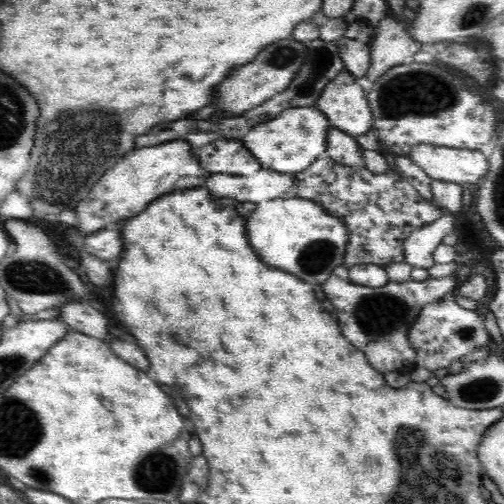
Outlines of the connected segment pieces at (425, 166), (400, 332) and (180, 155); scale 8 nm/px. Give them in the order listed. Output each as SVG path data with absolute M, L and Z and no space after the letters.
M420 143L412 148L408 157L429 178L446 182L479 184L489 169L489 160L474 149Z
M452 273L443 278L427 278L423 281L409 280L404 283L388 281L384 286L372 288L354 284L337 275L330 275L322 283L322 292L334 306L334 318L342 328L342 334L366 354L370 364L378 372L409 371L416 366L416 351L411 347L407 332L418 318L424 305L452 296L458 287L458 275Z
M170 140L126 154L122 162L115 164L114 168L109 168L94 184L86 200L78 204L76 229L82 236L94 234L107 228L109 224L134 218L144 212L148 204L152 204L152 200L158 200L160 196L178 190L204 187L208 174L201 169L194 150L185 140Z

